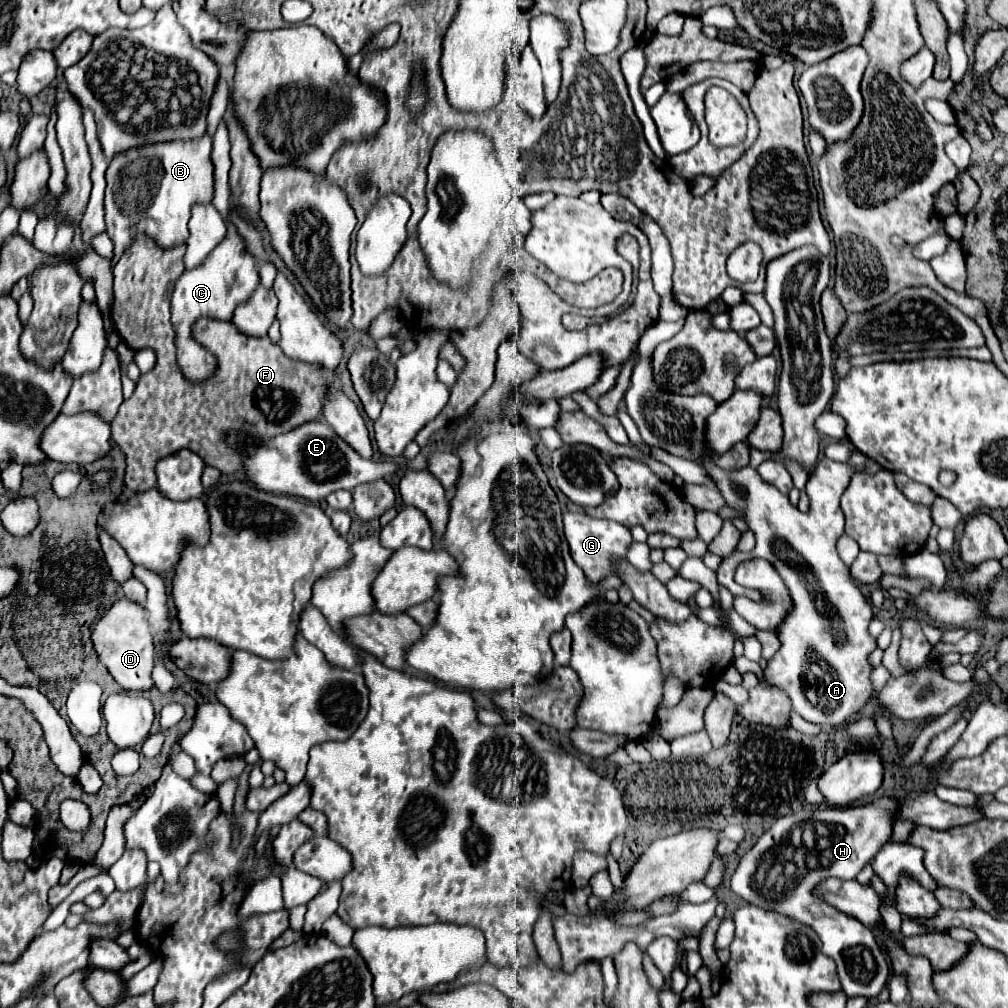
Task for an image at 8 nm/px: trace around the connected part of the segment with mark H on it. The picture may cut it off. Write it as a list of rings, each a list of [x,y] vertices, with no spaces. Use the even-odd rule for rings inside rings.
[[[893,795],[879,797],[873,803],[861,807],[793,811],[791,815],[779,817],[775,821],[771,831],[767,831],[757,845],[745,853],[731,877],[731,891],[741,899],[755,903],[757,907],[767,907],[787,917],[799,919],[819,935],[823,941],[823,951],[837,963],[837,975],[847,997],[861,995],[869,999],[881,993],[889,979],[889,963],[871,929],[859,923],[859,919],[815,899],[811,889],[827,877],[855,879],[855,875],[889,841],[897,813],[899,801]],[[795,825],[801,827],[801,837],[795,835]],[[805,829],[811,829],[817,835],[813,847],[801,845],[793,849],[793,841],[807,841],[803,837]]]

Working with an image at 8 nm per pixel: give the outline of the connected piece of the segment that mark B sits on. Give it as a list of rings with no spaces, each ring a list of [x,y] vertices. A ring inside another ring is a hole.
[[[205,133],[201,139],[179,139],[167,143],[145,145],[137,149],[129,149],[117,155],[105,173],[107,189],[105,189],[105,225],[107,235],[113,241],[113,255],[119,259],[125,249],[133,243],[135,233],[149,235],[159,247],[179,247],[187,241],[189,217],[191,207],[195,203],[211,203],[215,177],[213,177],[213,163],[211,163],[211,137]]]

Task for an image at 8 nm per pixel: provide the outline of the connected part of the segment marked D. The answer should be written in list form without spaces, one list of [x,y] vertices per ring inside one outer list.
[[[129,599],[115,601],[105,615],[91,621],[91,641],[99,655],[99,661],[109,669],[111,677],[127,691],[143,691],[153,685],[151,669],[155,665],[153,635],[149,633],[149,623],[145,621],[145,611],[131,603]]]

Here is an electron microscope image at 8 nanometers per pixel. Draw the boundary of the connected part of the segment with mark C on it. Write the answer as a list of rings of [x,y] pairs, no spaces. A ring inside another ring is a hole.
[[[229,231],[225,239],[207,255],[207,259],[191,271],[185,271],[177,283],[171,297],[173,309],[173,325],[177,331],[177,349],[179,349],[179,367],[183,367],[189,381],[209,379],[217,367],[217,359],[209,351],[205,351],[199,343],[191,339],[191,325],[199,317],[211,319],[231,319],[235,307],[249,299],[259,283],[255,257],[245,251],[245,241],[237,231]]]

